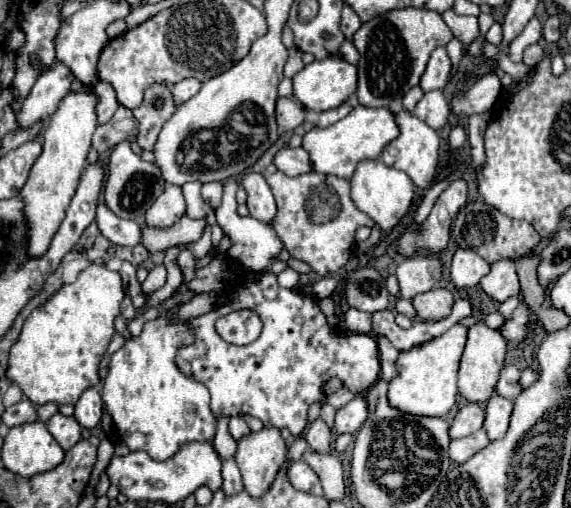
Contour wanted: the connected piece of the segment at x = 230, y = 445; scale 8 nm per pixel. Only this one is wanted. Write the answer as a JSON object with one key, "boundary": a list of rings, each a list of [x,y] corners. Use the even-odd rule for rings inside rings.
{"boundary":[[[219,418],[217,420],[217,434],[213,438],[213,446],[217,450],[217,454],[223,458],[223,460],[229,460],[235,456],[237,452],[237,440],[231,436],[229,428],[227,428],[227,418]]]}

